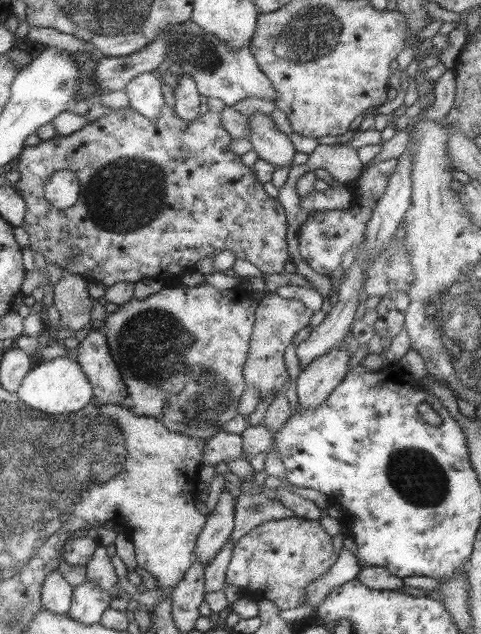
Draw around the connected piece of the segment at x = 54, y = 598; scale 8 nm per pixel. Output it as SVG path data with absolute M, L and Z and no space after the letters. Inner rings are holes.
M55 570L45 582L43 603L49 611L59 615L71 613L76 589L63 577L61 571Z

